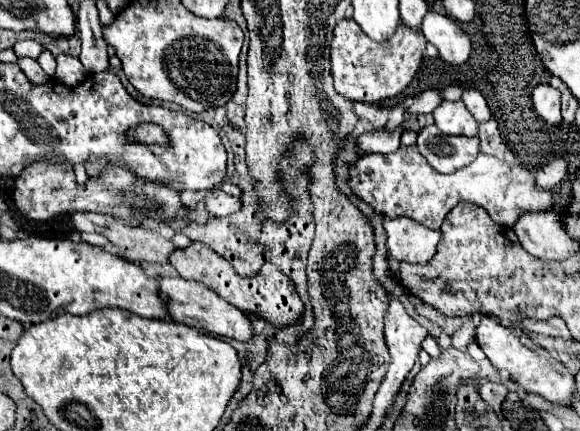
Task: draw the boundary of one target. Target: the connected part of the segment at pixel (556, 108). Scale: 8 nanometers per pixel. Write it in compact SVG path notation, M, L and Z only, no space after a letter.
M538 84L532 92L534 110L548 124L560 124L560 92L550 84Z

